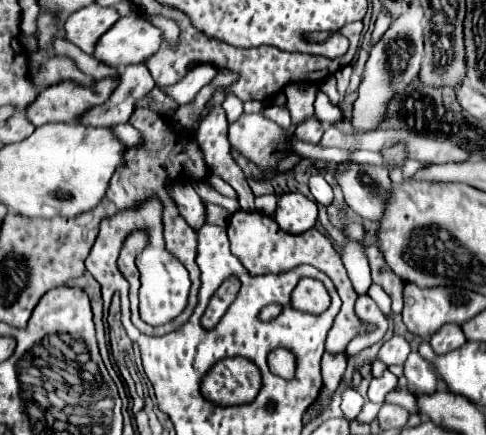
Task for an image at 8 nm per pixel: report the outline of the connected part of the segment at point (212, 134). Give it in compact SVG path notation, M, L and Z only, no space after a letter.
M211 108L207 118L199 124L195 132L195 140L199 148L205 154L205 162L211 170L211 174L221 176L225 182L229 182L237 196L241 210L255 210L255 194L251 186L245 180L245 174L241 166L231 156L231 146L227 140L227 120L223 108Z

